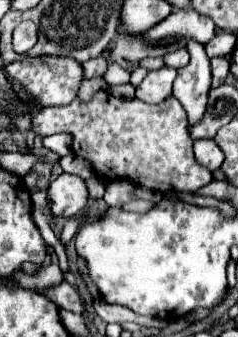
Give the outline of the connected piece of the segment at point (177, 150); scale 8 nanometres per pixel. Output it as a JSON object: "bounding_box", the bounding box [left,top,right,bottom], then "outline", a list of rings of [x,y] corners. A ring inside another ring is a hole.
{"bounding_box":[33,90,213,192],"outline":[[[99,90],[91,96],[89,102],[75,98],[69,106],[63,108],[43,108],[39,114],[33,114],[33,132],[39,136],[49,134],[69,134],[73,138],[71,150],[77,158],[83,158],[91,164],[93,172],[111,182],[111,180],[133,180],[143,188],[157,192],[197,192],[213,180],[213,174],[199,166],[193,158],[193,140],[187,132],[187,112],[175,96],[169,96],[161,104],[145,104],[143,100],[121,100],[111,96],[107,90]]]}

